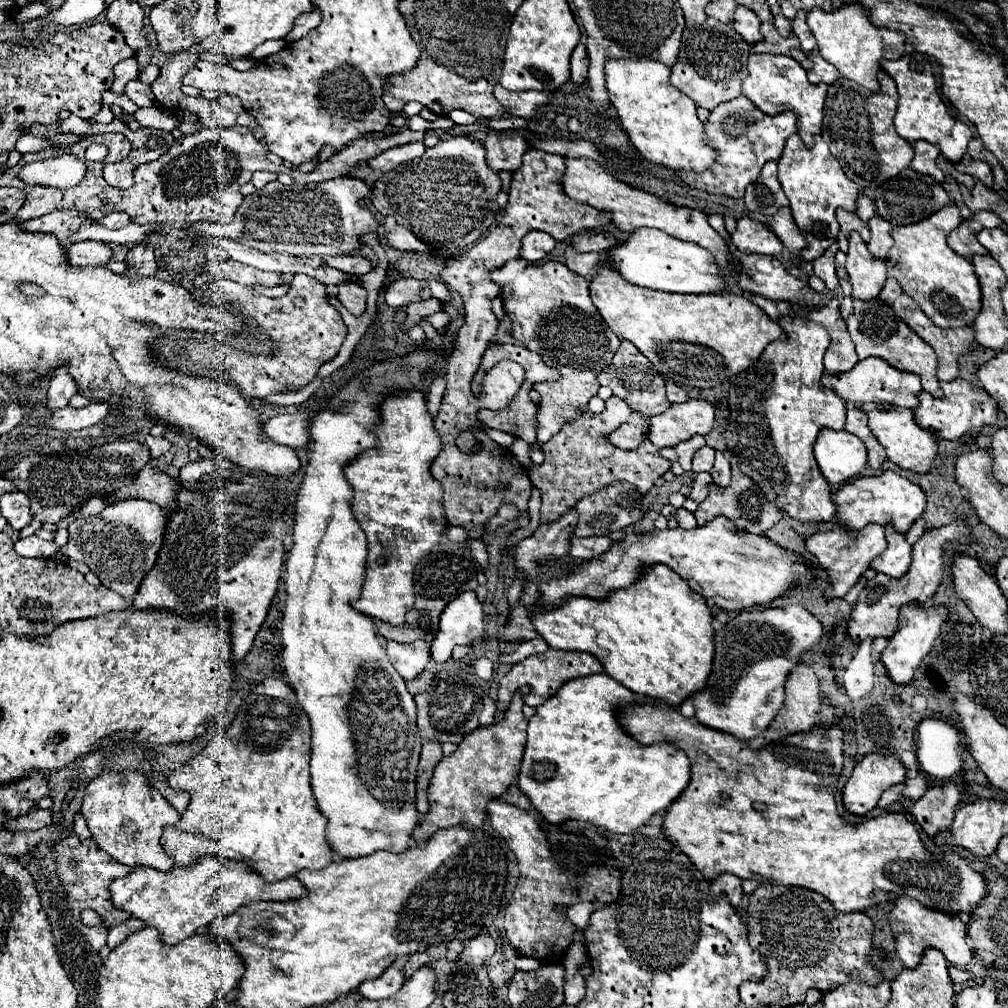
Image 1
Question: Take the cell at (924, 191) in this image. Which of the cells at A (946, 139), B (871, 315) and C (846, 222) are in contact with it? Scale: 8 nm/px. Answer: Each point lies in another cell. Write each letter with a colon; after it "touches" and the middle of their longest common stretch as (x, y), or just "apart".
A: apart
B: apart
C: apart

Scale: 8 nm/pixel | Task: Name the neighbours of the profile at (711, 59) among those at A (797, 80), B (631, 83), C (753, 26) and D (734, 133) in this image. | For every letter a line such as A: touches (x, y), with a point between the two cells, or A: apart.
A: touches (745, 75)
B: touches (680, 90)
C: touches (740, 35)
D: touches (726, 100)

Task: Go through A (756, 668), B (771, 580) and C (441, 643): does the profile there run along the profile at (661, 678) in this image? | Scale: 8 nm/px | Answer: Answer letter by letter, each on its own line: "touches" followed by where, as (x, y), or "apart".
A: touches (712, 664)
B: touches (630, 586)
C: apart

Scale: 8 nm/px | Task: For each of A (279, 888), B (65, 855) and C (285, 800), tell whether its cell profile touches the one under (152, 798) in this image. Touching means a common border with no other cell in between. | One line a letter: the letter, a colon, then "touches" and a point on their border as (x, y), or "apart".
A: touches (154, 868)
B: touches (111, 856)
C: touches (161, 841)

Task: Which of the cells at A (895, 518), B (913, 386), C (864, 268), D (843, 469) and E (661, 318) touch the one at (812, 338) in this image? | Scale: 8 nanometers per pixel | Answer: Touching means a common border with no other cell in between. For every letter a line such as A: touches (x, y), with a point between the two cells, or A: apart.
A: touches (833, 504)
B: touches (832, 390)
C: apart
D: touches (815, 457)
E: touches (765, 347)

